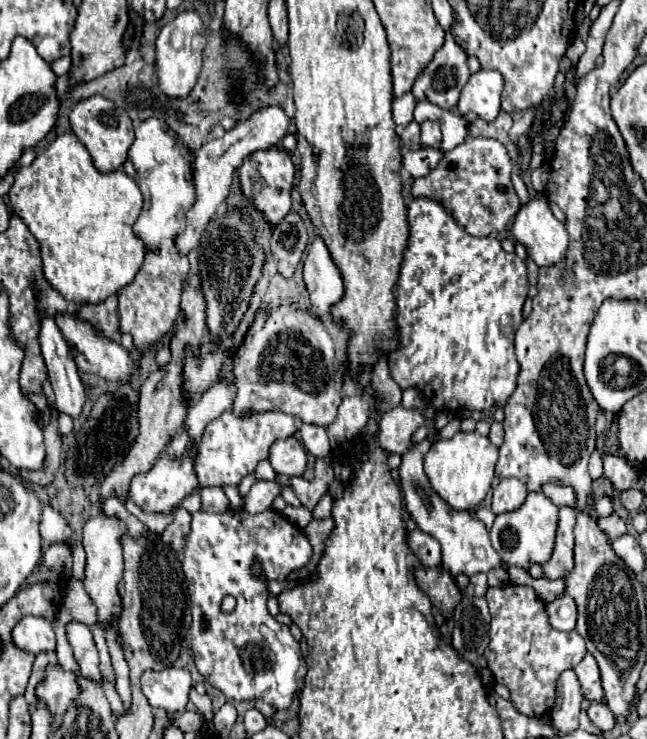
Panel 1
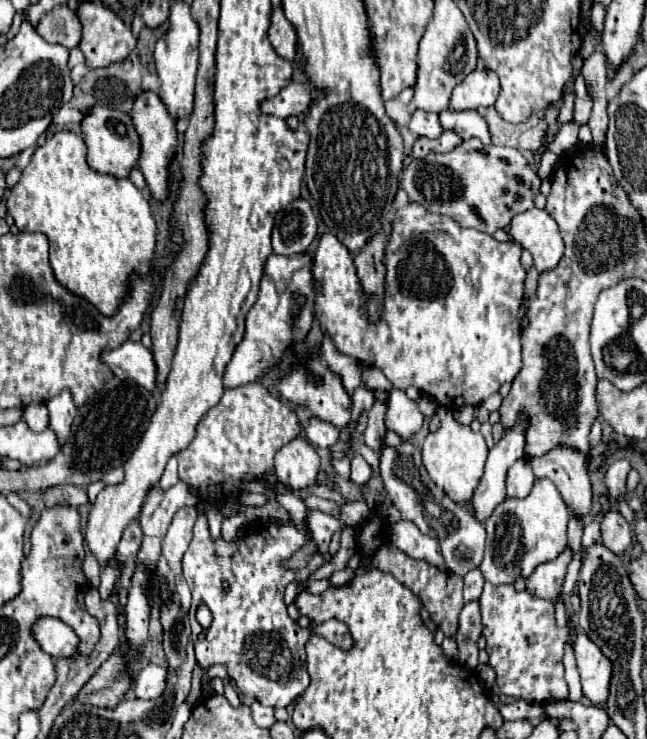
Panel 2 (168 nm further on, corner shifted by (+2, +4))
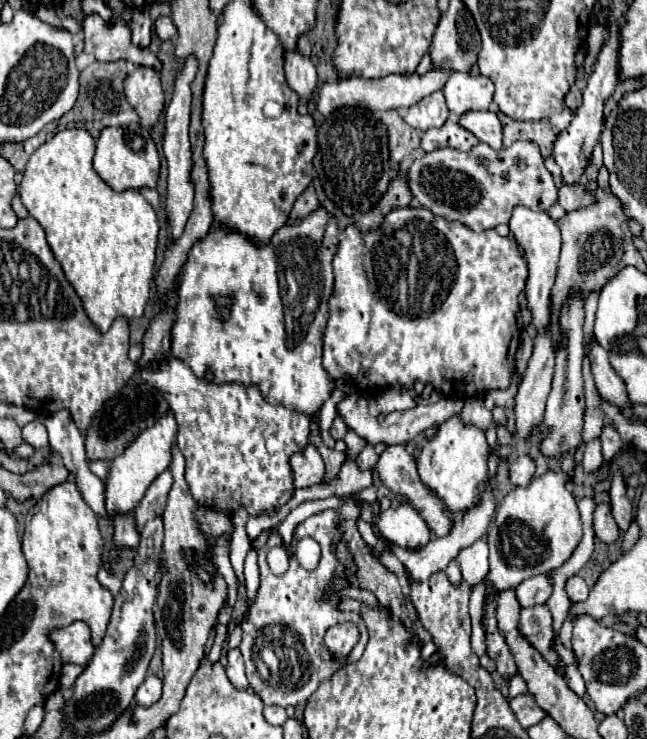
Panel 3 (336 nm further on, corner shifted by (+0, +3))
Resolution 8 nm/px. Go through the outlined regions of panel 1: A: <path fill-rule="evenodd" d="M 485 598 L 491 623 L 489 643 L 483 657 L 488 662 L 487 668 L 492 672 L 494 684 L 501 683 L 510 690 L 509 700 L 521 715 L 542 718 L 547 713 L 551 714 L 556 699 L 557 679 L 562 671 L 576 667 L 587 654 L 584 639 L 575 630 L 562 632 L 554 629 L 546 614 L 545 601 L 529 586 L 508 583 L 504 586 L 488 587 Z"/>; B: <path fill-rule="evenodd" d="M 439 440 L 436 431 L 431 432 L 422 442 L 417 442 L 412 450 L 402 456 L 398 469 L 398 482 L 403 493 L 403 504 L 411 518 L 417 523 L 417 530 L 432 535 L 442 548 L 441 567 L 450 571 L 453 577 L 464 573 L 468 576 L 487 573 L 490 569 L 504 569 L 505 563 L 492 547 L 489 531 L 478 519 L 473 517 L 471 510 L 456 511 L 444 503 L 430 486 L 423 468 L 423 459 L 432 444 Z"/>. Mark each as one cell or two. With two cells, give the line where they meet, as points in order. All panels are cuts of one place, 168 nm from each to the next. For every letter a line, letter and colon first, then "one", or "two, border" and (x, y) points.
A: one
B: one

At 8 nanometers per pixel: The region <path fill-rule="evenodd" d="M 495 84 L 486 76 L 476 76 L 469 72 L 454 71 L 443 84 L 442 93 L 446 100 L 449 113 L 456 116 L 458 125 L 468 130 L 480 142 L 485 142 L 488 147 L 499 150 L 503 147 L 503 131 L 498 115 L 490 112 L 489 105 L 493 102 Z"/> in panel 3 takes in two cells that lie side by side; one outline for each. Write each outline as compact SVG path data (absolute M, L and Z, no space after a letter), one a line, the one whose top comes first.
M461 71L450 73L442 88L449 113L456 118L471 110L488 110L494 91L494 82L486 76Z
M471 110L469 112L465 112L462 116L459 116L457 121L460 127L465 128L465 130L468 130L468 132L476 136L476 139L480 140L480 142L488 144L488 147L494 150L499 150L499 148L503 147L502 125L498 119L498 115L494 112L490 112L490 110Z

